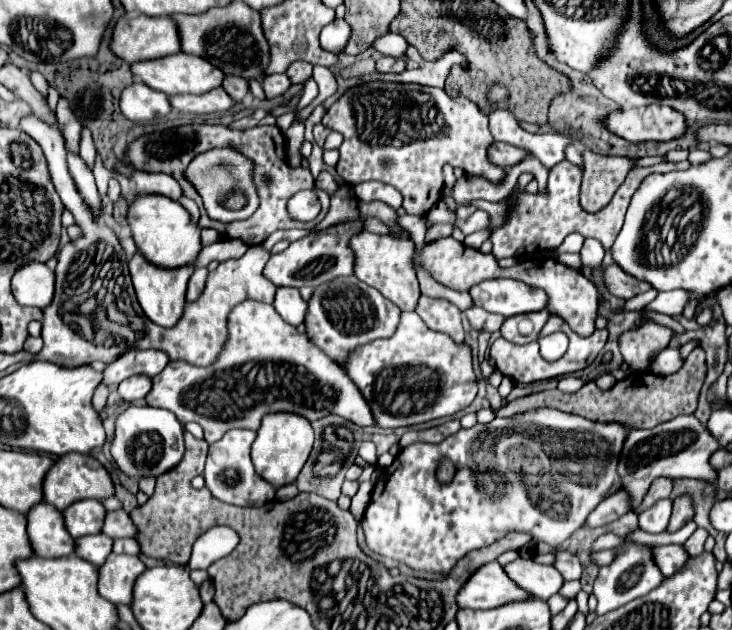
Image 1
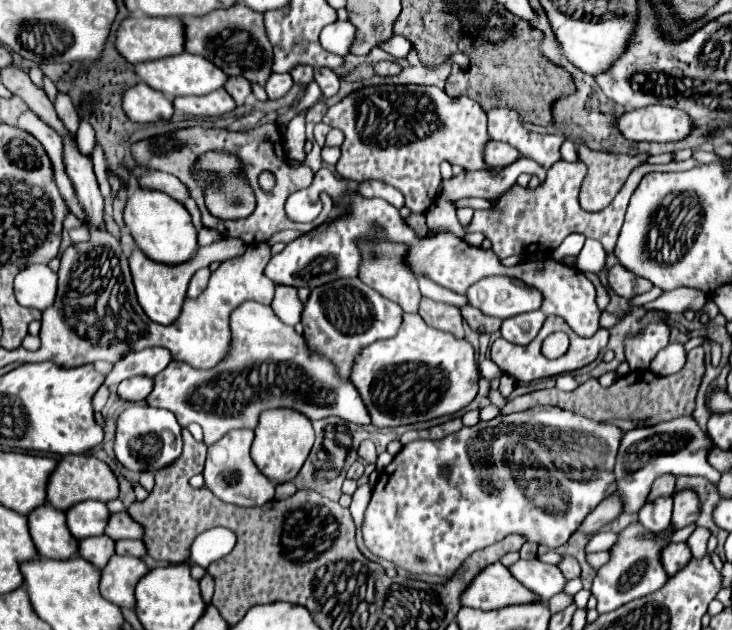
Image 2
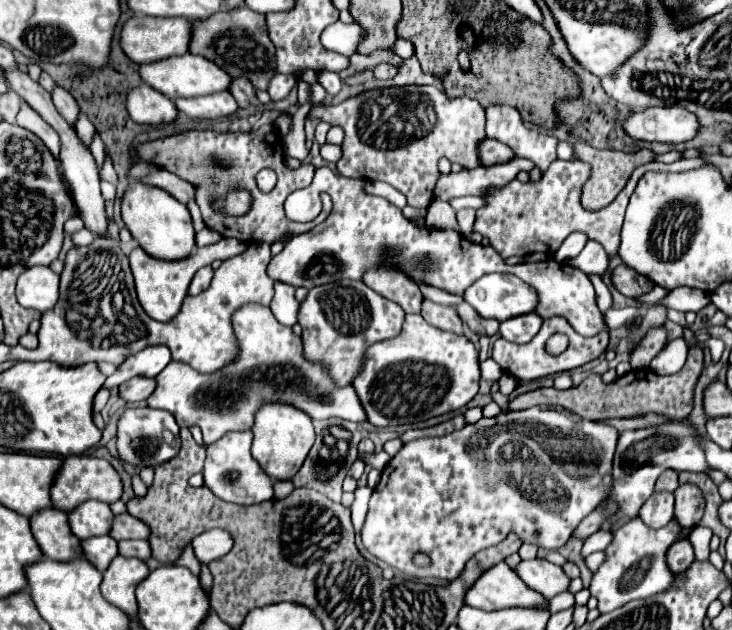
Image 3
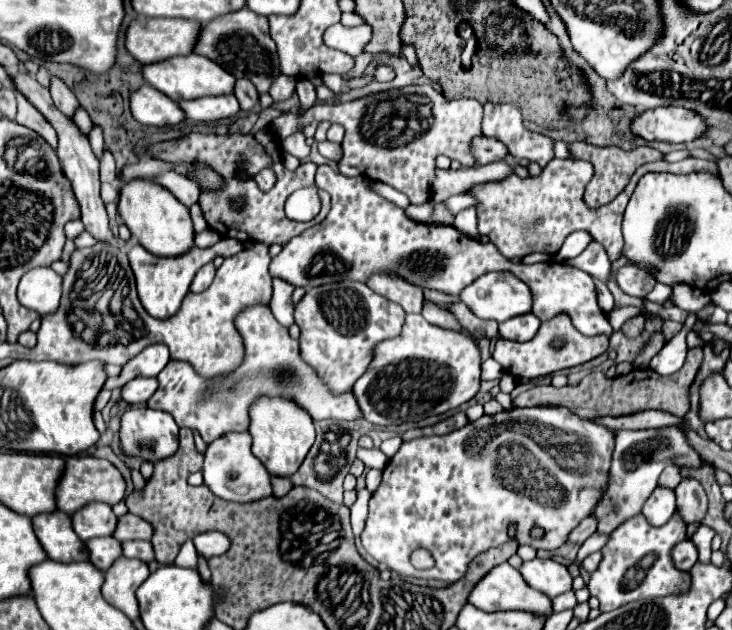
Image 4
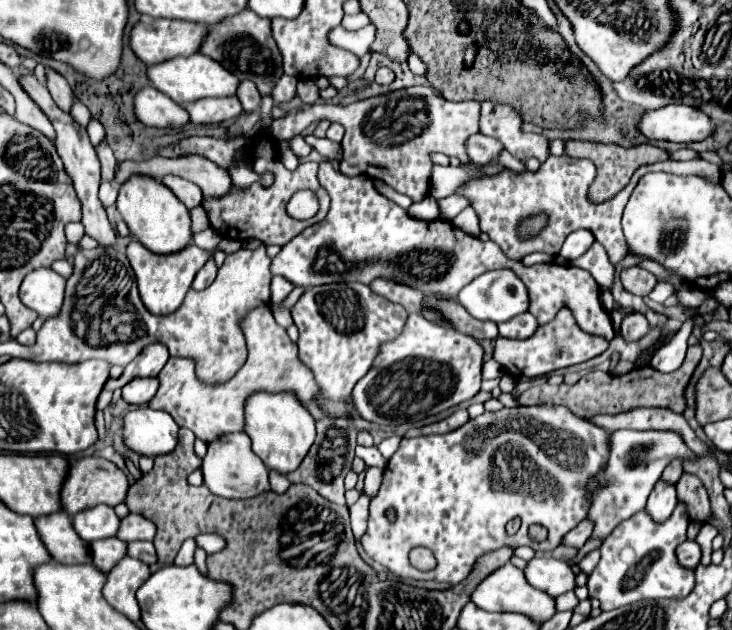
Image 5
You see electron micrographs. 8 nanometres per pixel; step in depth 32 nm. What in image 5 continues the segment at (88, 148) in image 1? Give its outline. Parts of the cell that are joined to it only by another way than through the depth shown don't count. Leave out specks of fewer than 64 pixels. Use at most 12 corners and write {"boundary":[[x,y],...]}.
{"boundary":[[78,102],[72,106],[72,118],[82,124],[90,122],[88,108]]}

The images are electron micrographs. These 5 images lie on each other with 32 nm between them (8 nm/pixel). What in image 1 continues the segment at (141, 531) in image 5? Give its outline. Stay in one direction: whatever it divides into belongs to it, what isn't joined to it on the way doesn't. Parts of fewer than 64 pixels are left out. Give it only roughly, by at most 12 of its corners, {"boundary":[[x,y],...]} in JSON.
{"boundary":[[106,512],[102,534],[116,538],[136,536],[130,516]]}

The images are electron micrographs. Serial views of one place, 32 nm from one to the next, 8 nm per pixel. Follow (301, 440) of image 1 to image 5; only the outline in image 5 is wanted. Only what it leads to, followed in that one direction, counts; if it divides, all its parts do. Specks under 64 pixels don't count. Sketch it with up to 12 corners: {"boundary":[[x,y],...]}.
{"boundary":[[256,392],[244,432],[268,470],[290,474],[316,426],[296,396]]}

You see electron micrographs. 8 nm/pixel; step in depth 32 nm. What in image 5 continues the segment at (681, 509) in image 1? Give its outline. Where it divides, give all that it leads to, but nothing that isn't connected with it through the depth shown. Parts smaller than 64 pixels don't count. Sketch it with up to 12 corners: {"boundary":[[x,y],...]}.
{"boundary":[[682,474],[678,500],[690,522],[704,522],[710,500],[702,482]]}

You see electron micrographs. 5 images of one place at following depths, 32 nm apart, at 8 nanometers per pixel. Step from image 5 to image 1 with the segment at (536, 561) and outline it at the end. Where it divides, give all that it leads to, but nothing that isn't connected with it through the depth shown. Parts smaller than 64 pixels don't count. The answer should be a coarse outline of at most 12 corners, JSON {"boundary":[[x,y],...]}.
{"boundary":[[530,558],[502,568],[532,598],[548,600],[564,584],[560,572]]}

